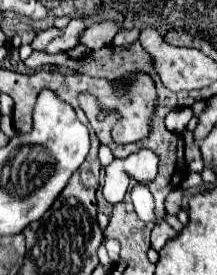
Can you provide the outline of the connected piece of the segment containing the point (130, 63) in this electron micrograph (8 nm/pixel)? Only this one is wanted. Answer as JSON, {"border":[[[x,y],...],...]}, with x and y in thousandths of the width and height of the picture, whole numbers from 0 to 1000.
{"border":[[[645,153],[562,167],[562,175],[507,160],[507,167],[479,167],[461,182],[406,189],[369,218],[332,218],[295,189],[286,196],[276,189],[267,196],[212,196],[212,189],[157,182],[111,218],[111,233],[138,240],[138,247],[184,247],[184,218],[194,218],[194,233],[286,233],[286,240],[313,240],[332,262],[359,262],[359,269],[479,276],[479,284],[544,284],[544,276],[571,276],[571,269],[618,262],[618,255],[664,255],[728,298],[728,276],[719,276],[710,240],[700,240],[700,211],[673,196],[673,182],[645,167]]]}

